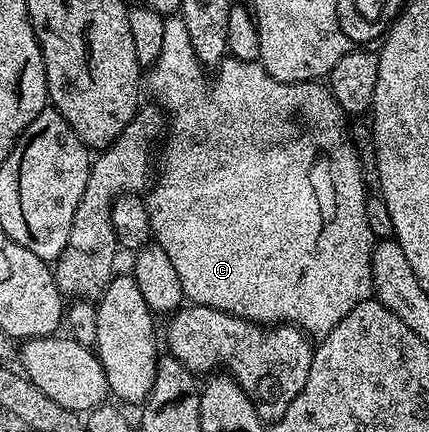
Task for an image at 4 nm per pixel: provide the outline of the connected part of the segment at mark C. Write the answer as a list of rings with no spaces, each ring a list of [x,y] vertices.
[[[180,16],[166,17],[165,27],[163,28],[163,52],[159,52],[159,60],[147,74],[147,86],[153,89],[153,94],[157,97],[155,99],[156,105],[167,115],[167,137],[164,139],[164,142],[166,141],[165,151],[162,154],[160,151],[159,169],[156,171],[155,181],[148,187],[147,193],[143,198],[147,208],[147,216],[149,217],[149,231],[152,241],[159,248],[163,248],[163,252],[167,252],[167,260],[171,260],[171,264],[175,264],[175,272],[179,276],[179,284],[183,284],[183,292],[190,303],[199,306],[210,306],[216,310],[234,314],[239,318],[245,318],[248,322],[256,322],[258,326],[288,324],[296,326],[297,329],[305,331],[310,336],[329,334],[331,328],[335,328],[335,324],[339,324],[339,320],[343,320],[343,316],[347,316],[347,312],[351,312],[351,308],[355,308],[355,304],[366,302],[373,294],[373,248],[375,237],[373,238],[373,230],[369,227],[369,210],[365,207],[365,178],[361,175],[361,162],[357,159],[357,150],[353,147],[353,138],[349,135],[348,128],[345,127],[347,115],[335,100],[335,96],[328,85],[322,84],[320,81],[280,82],[275,80],[275,76],[271,76],[265,71],[264,65],[260,61],[248,62],[247,60],[239,60],[229,56],[216,67],[215,73],[217,75],[214,76],[213,82],[208,82],[205,79],[205,74],[207,74],[206,67],[202,66],[201,61],[195,56],[195,48],[191,46],[191,36],[187,36],[187,24],[185,21]]]

